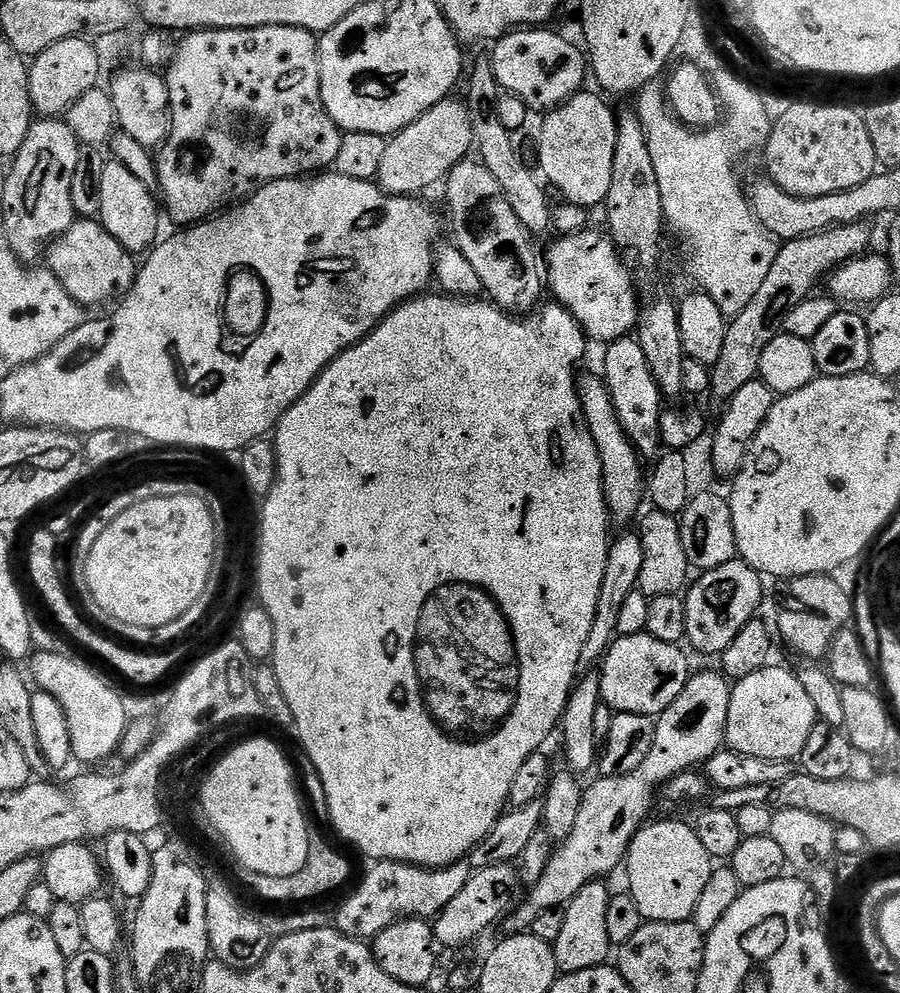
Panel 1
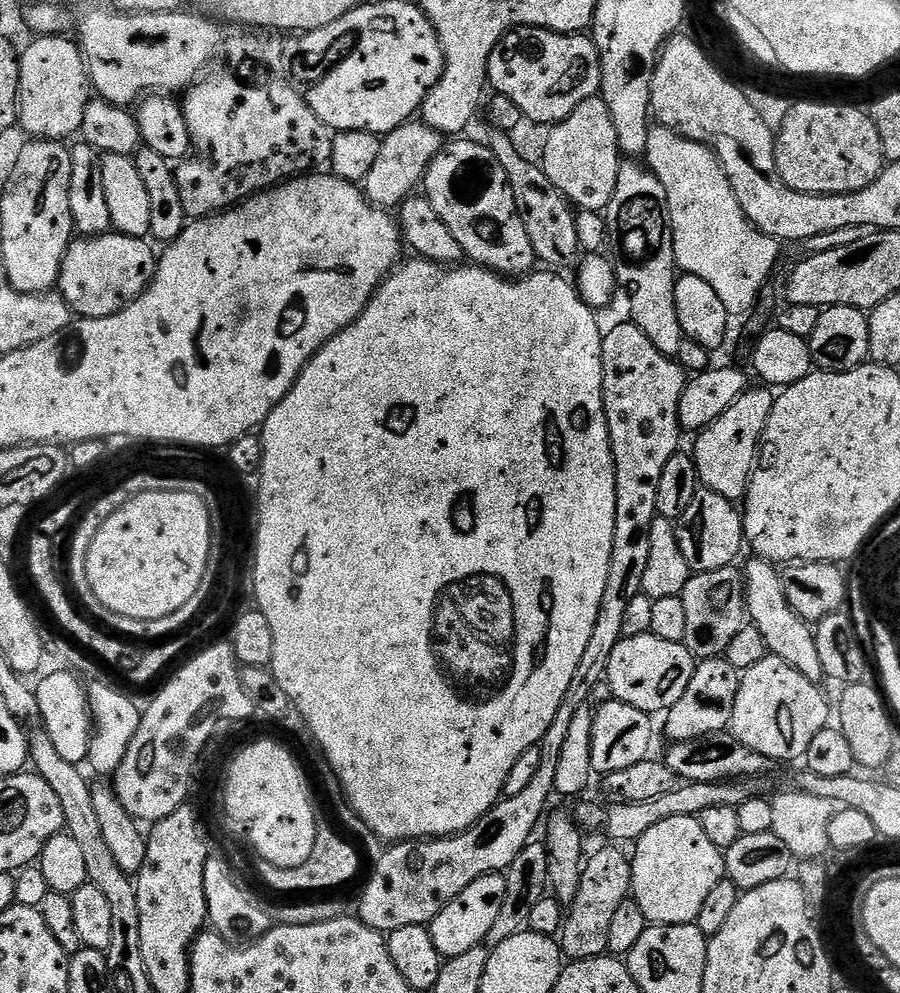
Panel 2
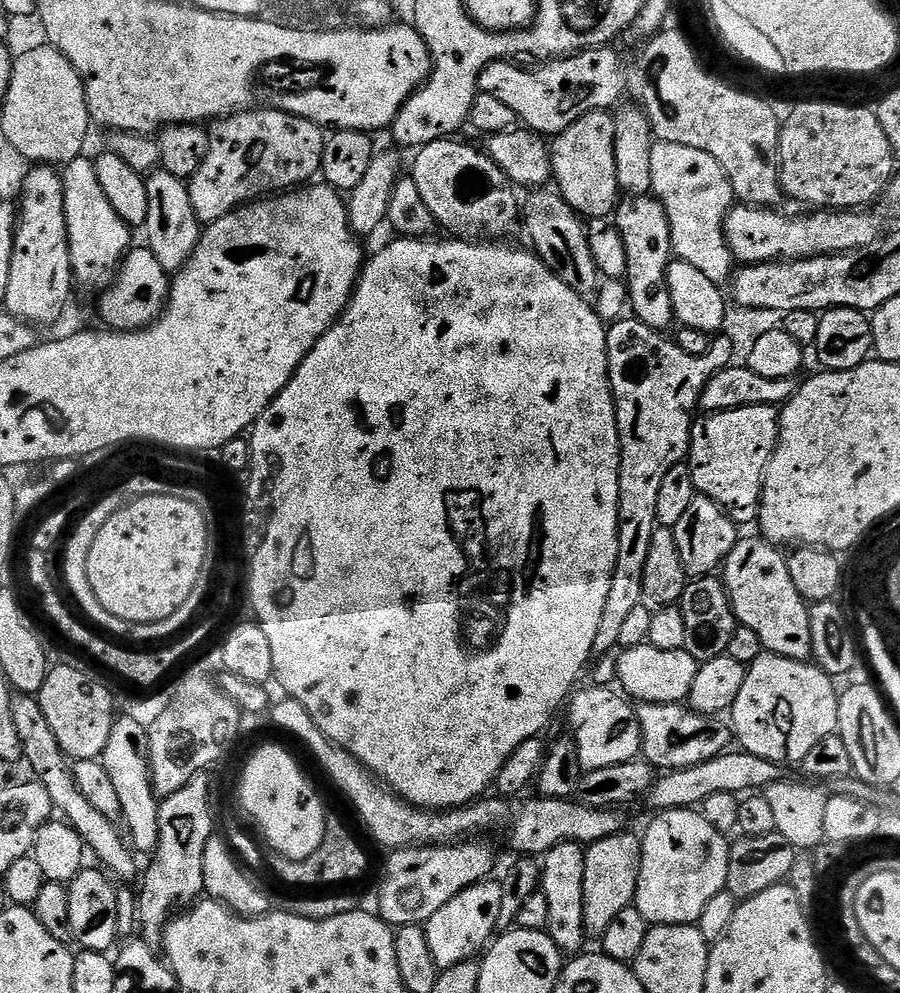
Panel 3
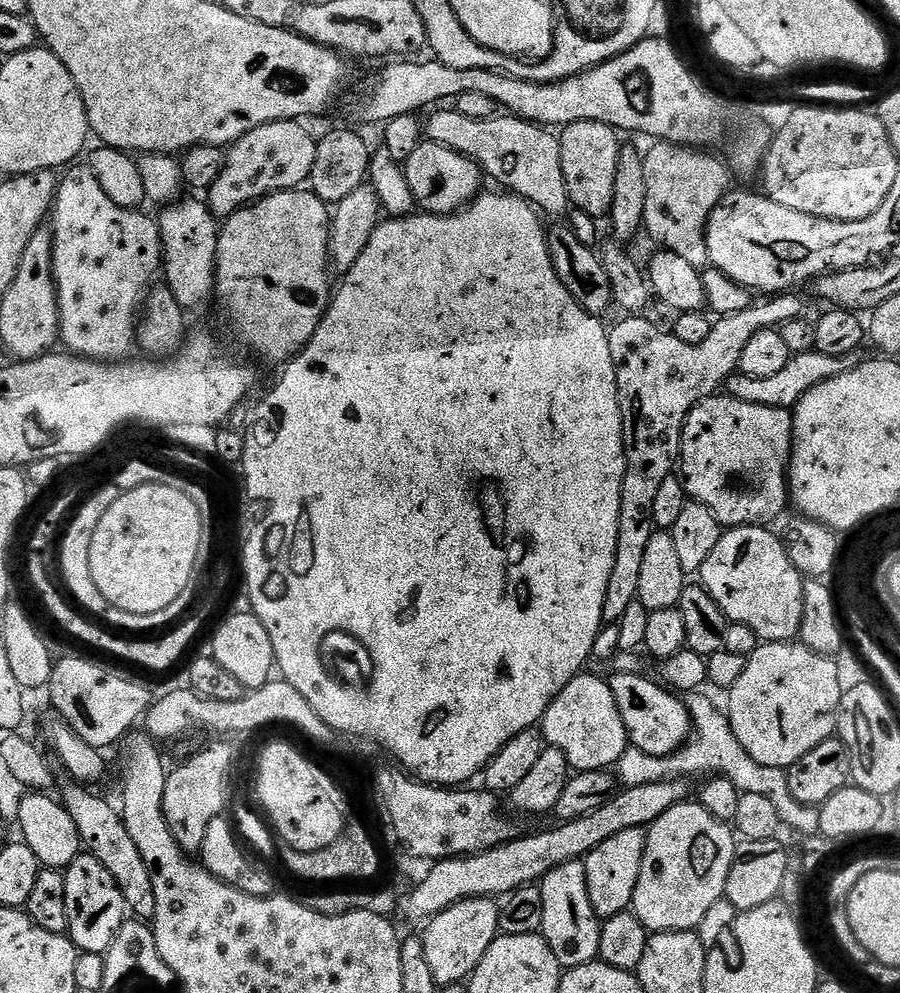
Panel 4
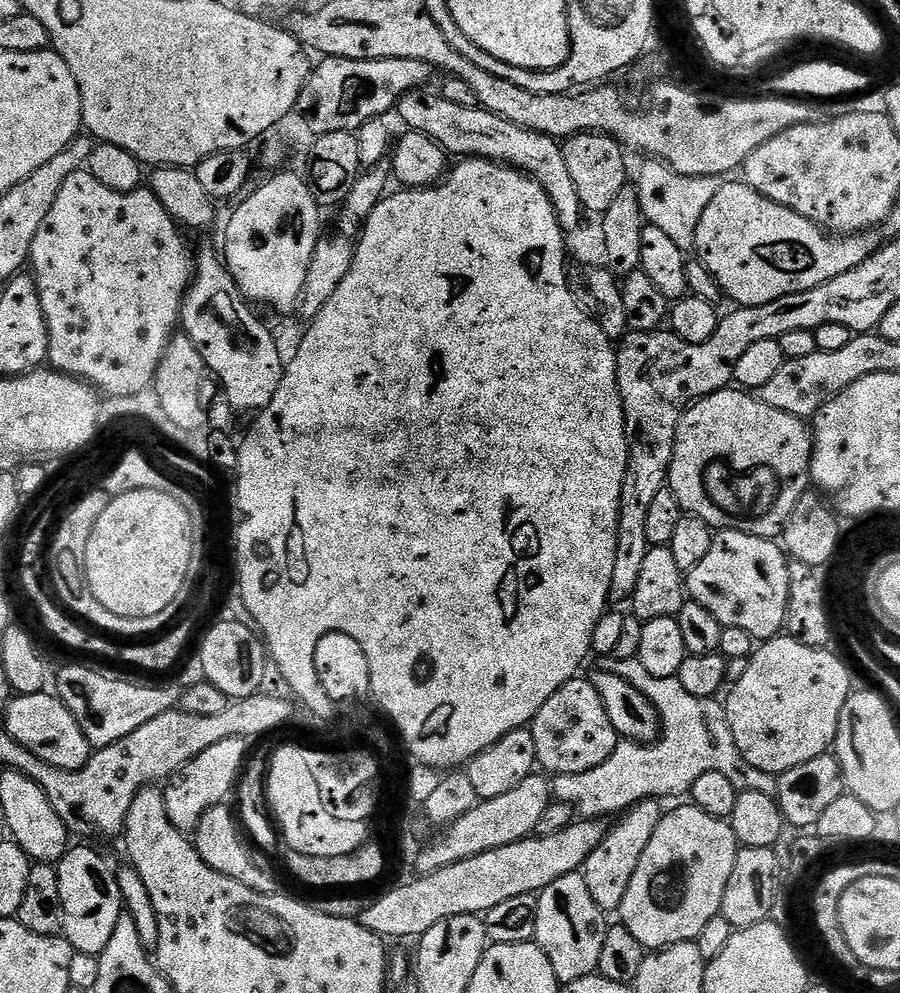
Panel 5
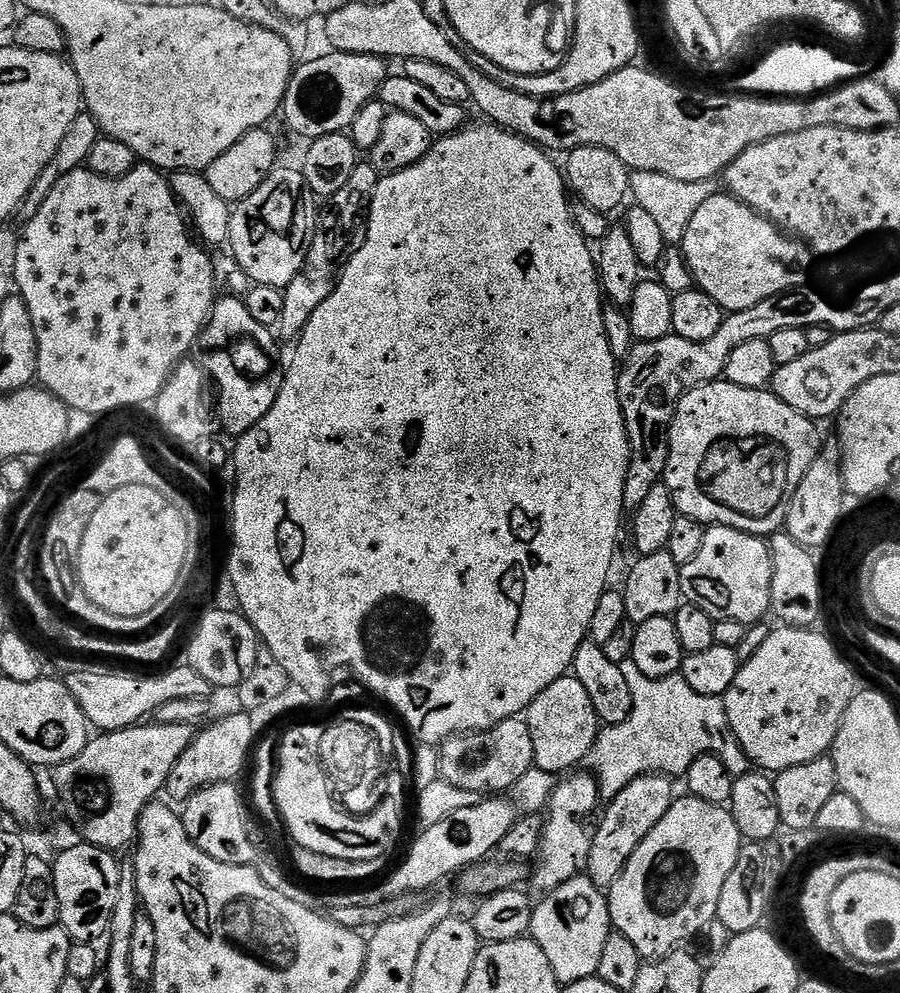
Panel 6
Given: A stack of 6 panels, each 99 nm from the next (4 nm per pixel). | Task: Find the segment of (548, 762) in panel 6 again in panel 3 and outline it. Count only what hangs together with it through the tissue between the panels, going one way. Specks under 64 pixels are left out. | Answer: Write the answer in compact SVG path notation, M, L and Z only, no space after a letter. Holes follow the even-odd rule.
M611 687L582 688L571 697L566 708L568 724L572 727L570 739L576 746L581 769L584 772L593 772L606 766L618 766L637 759L641 751L640 723L636 717L636 708L619 691Z

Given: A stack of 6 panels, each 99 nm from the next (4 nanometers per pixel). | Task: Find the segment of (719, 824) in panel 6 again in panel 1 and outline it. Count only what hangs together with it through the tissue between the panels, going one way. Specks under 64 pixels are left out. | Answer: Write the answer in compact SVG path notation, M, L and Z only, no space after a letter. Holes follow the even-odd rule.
M660 820L649 822L640 829L640 833L632 840L626 857L628 868L627 891L638 902L638 910L642 910L642 918L654 924L683 924L691 921L694 910L698 906L698 898L702 898L702 890L706 882L710 882L710 874L714 861L698 839L695 827L691 823L683 824L680 820Z

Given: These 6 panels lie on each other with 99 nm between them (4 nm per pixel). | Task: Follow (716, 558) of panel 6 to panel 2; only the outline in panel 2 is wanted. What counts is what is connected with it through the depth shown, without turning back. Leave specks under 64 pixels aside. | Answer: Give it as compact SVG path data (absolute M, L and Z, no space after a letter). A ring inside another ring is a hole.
M752 558L748 568L743 569L743 574L746 616L751 624L758 626L758 630L762 630L762 638L766 638L769 653L782 658L782 662L794 666L794 670L798 670L802 678L810 678L810 682L823 685L826 677L818 655L818 642L813 625L798 614L794 614L784 593L784 581L777 565Z

